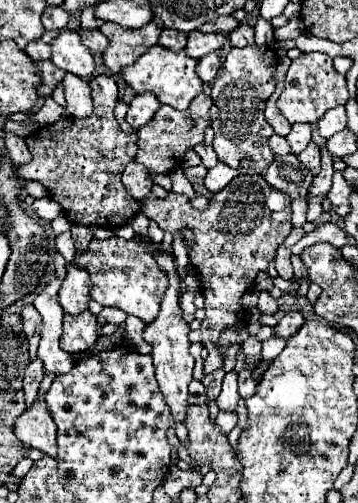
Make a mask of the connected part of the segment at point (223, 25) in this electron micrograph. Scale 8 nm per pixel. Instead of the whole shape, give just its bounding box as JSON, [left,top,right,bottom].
[199,16,239,32]

